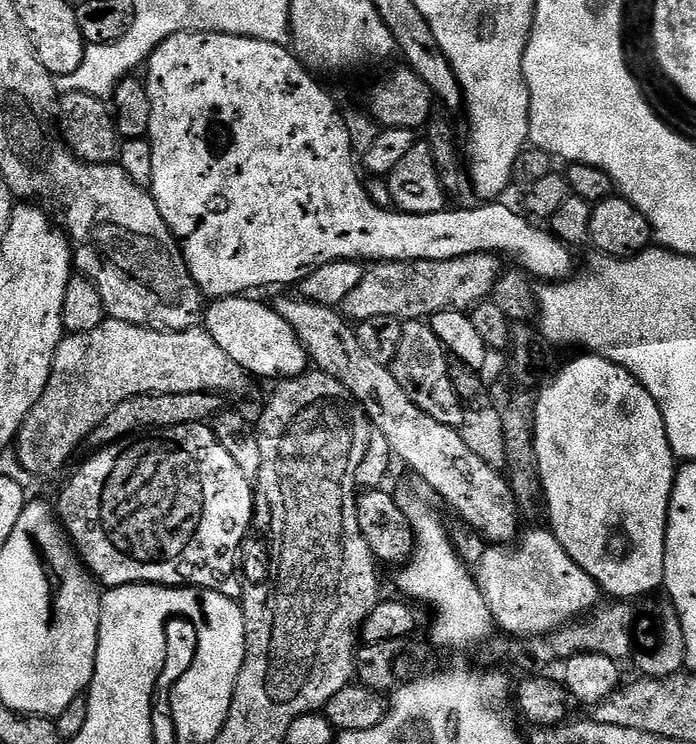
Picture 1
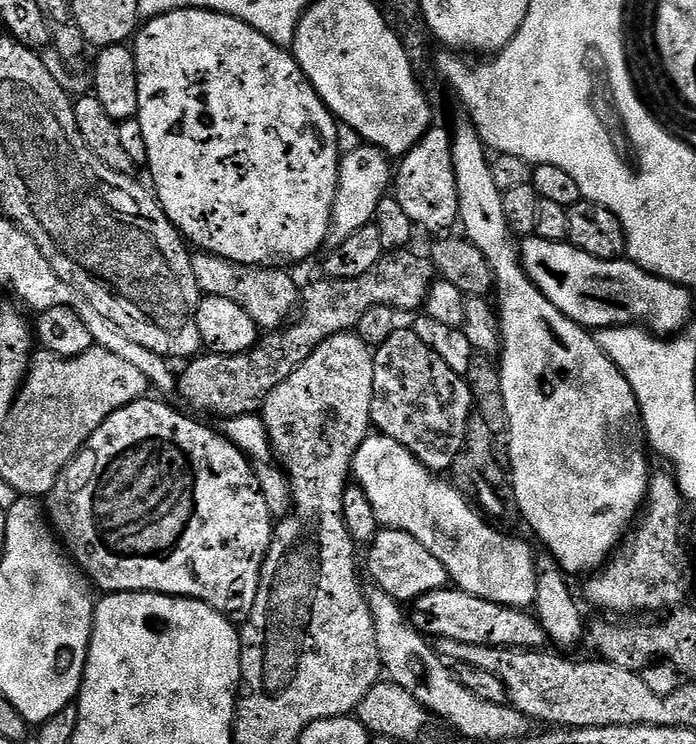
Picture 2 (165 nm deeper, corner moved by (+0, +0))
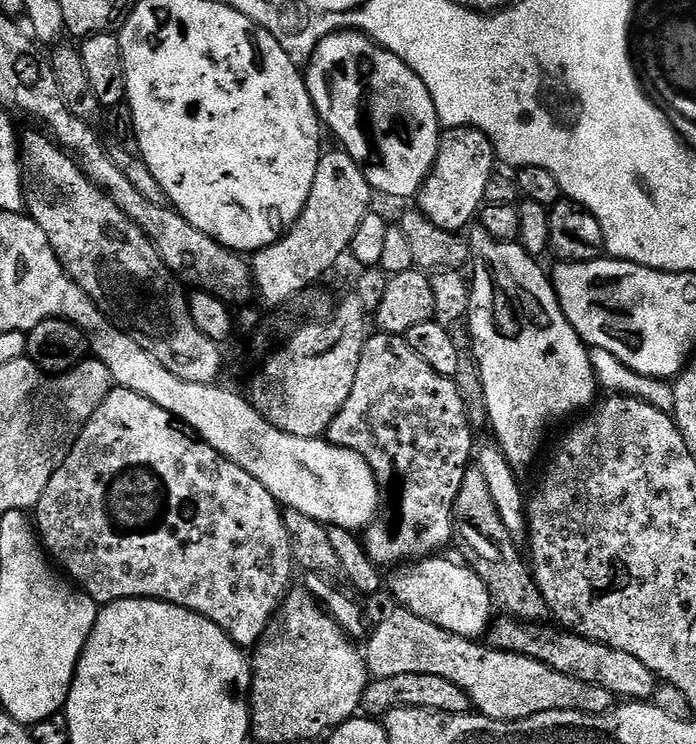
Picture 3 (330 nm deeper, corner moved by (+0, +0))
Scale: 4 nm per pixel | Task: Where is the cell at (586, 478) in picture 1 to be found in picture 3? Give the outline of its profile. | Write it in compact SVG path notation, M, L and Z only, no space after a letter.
M473 227L471 232L470 252L474 264L476 260L476 281L473 279L470 284L472 297L466 323L472 335L472 352L482 370L490 432L496 435L495 443L504 451L513 468L523 470L535 458L544 440L544 431L555 420L571 412L581 413L593 405L598 387L596 365L588 345L581 340L574 326L570 326L549 273L540 269L541 261L518 242L496 240L483 227Z

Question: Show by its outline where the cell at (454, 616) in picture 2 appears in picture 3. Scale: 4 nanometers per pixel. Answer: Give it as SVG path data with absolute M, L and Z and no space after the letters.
M500 618L493 623L487 633L486 640L493 648L501 648L503 652L517 652L523 656L529 656L535 660L540 660L543 664L549 664L554 670L562 674L570 674L582 682L590 682L594 686L602 686L606 690L613 692L618 698L623 698L628 702L648 702L656 692L658 677L650 670L650 666L645 666L643 662L638 662L634 654L626 654L626 650L618 650L606 646L597 640L587 640L584 636L578 636L571 630L559 630L555 632L552 628L544 628L540 622L525 622L513 620L511 618Z

